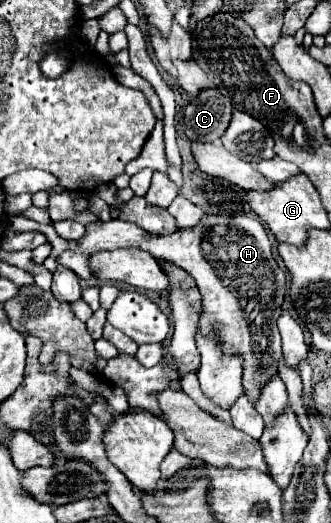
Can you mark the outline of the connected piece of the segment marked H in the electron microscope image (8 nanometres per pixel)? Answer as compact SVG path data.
M204 216L194 228L184 228L160 238L148 236L132 222L98 220L95 224L86 226L86 236L82 236L82 240L62 240L60 244L50 244L52 254L44 262L50 272L56 270L56 260L64 250L80 248L82 254L90 254L130 246L142 248L154 258L170 260L176 266L184 268L196 280L196 286L202 294L202 312L198 322L200 334L206 336L210 332L216 332L224 354L242 356L244 394L248 396L250 404L256 406L254 400L258 400L262 384L266 384L266 380L270 380L270 376L278 372L278 364L282 360L280 332L276 322L282 310L286 286L284 272L280 270L270 252L268 234L258 220L248 216Z

